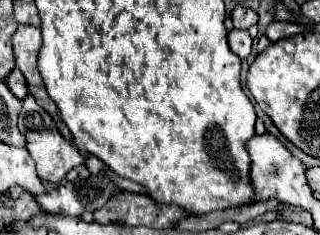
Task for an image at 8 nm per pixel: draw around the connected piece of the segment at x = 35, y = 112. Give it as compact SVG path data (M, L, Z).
M28 95L22 101L22 111L20 111L20 117L18 117L18 129L26 137L26 149L28 149L30 157L34 159L36 173L42 181L60 183L68 175L68 171L72 171L74 167L78 167L86 161L86 157L72 143L62 139L54 121L50 119L50 115L46 115L46 111L42 107L38 107L38 103L34 101L32 95Z

